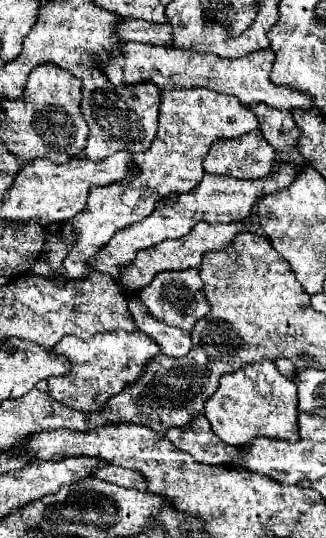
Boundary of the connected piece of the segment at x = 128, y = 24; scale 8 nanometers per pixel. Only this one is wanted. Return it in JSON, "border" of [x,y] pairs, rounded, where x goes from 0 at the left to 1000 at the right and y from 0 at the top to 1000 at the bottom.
{"border":[[[380,35],[368,46],[356,46],[356,58],[380,76],[423,76],[423,80],[448,80],[448,84],[528,87],[528,54],[515,54],[515,46]]]}

